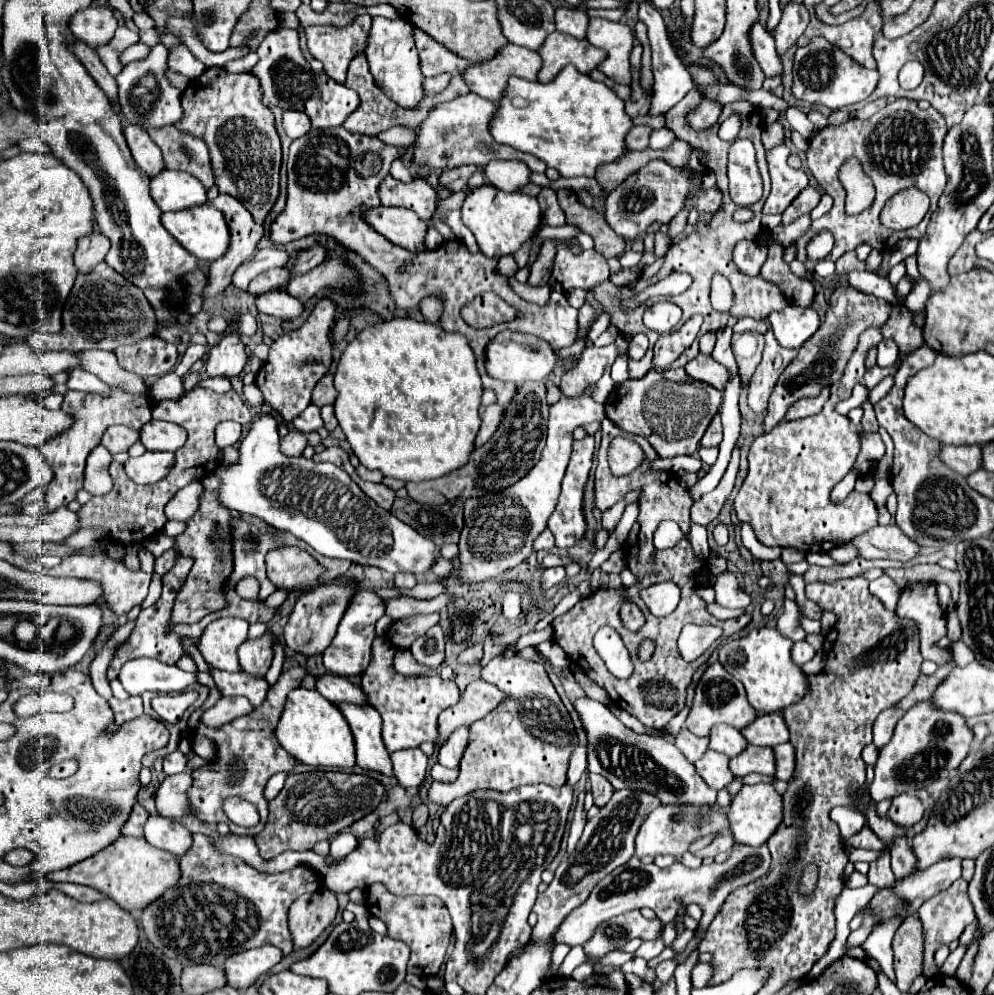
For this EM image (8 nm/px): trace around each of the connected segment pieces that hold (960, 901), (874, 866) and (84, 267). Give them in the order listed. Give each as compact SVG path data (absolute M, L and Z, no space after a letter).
M959 878L943 894L937 894L931 900L927 900L919 910L919 920L923 924L923 940L925 940L923 942L923 948L925 948L923 950L925 952L923 976L931 978L933 974L937 974L937 966L935 966L935 960L933 960L937 948L943 946L943 944L951 944L953 940L959 940L965 926L977 922L975 912L973 912L973 904L969 902L969 896L967 896L967 880Z
M883 848L881 857L869 864L867 873L868 883L881 888L881 886L889 886L889 882L893 882L893 870L891 870L891 856L889 856L889 848Z
M93 232L89 236L83 236L77 240L77 250L75 250L75 266L81 274L87 274L93 270L99 262L105 260L109 252L109 238L103 236L101 232Z

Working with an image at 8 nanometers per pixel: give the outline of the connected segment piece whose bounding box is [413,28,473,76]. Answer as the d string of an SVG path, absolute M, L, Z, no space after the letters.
M413 28L413 36L415 36L415 46L419 50L419 66L421 66L423 76L437 76L441 72L457 74L465 66L473 64L473 62L465 62L463 58L457 58L455 54L445 50L445 46L441 46L433 38L429 38L423 30Z

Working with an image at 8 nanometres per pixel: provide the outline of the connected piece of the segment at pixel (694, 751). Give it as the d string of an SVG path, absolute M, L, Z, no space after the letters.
M681 730L675 736L675 746L683 752L685 758L689 758L689 762L697 762L697 758L701 758L701 754L705 754L709 740L707 738L699 738L695 734L691 734L689 730Z

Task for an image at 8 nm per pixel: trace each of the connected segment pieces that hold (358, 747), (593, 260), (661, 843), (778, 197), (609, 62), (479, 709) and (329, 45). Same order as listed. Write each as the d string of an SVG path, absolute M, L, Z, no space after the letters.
M337 702L335 706L341 710L353 732L357 764L381 774L393 774L389 752L381 740L381 714L369 704Z
M557 242L553 272L548 282L551 290L555 291L555 281L565 293L575 288L591 290L593 286L609 280L609 276L607 260L595 249L584 250L579 256L573 256L565 244Z
M659 806L641 824L639 834L635 838L635 854L639 858L669 854L669 856L675 856L677 860L681 860L681 856L689 850L691 842L695 842L697 838L701 838L705 834L721 832L723 828L727 828L727 816L717 814L713 808L705 810L705 814L701 814L701 818L697 818L693 814L693 810L681 810L681 806Z
M783 142L766 153L768 171L771 174L771 194L766 199L763 214L781 214L803 188L807 188L807 174L803 170L795 170L787 164L789 146Z
M591 18L587 28L587 40L603 48L607 52L605 62L601 62L597 68L609 76L617 84L629 84L629 52L633 48L633 32L623 22L611 22L603 18Z
M483 680L471 682L465 692L461 694L459 702L455 706L449 706L439 716L439 736L435 740L435 748L447 742L447 738L457 730L459 726L469 726L483 716L487 716L499 702L503 694L497 690L497 686L487 684Z
M361 14L351 24L343 26L343 28L337 28L337 26L307 26L305 28L309 52L317 60L323 62L325 74L331 76L335 82L339 82L339 84L345 82L345 74L347 74L347 66L349 66L351 58L365 50L365 38L369 32L369 22L371 22L371 18L367 14Z

